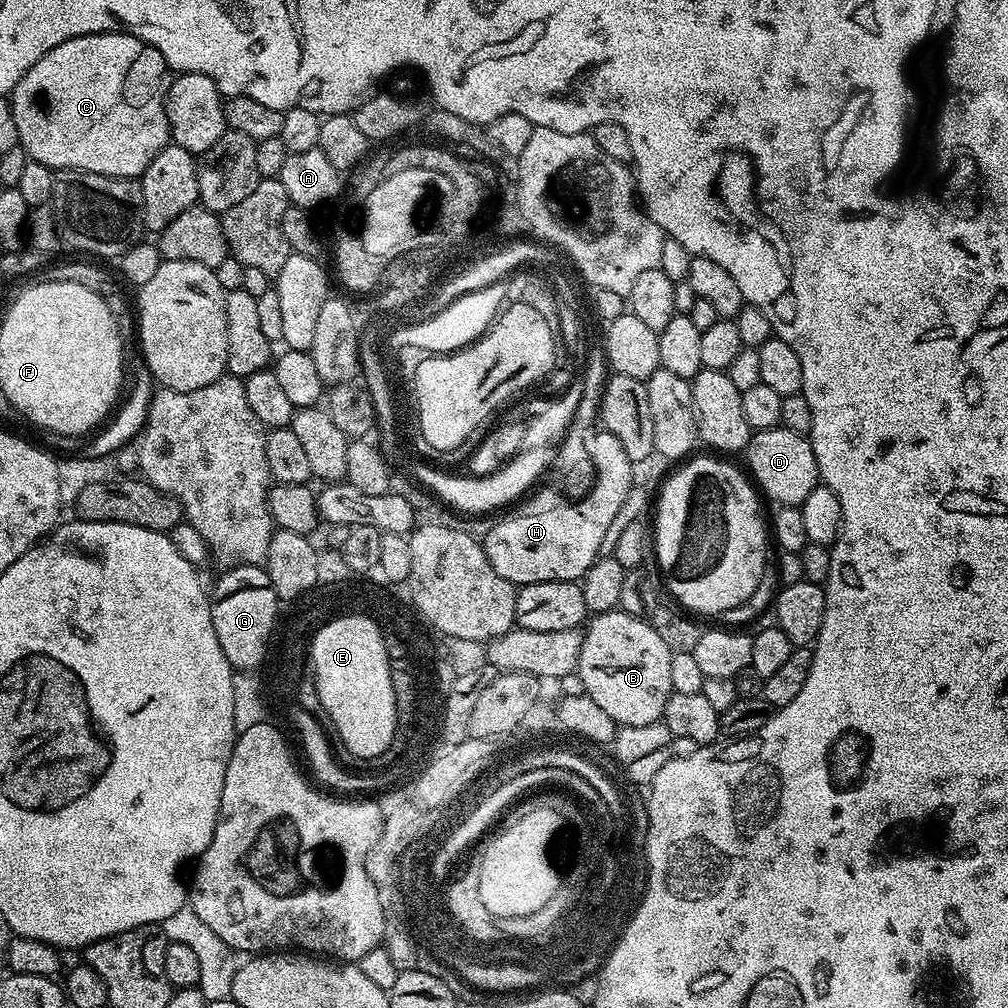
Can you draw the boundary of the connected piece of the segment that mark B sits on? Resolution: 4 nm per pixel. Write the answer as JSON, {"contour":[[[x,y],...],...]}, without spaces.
{"contour":[[[617,610],[593,615],[591,619],[587,621],[586,627],[583,629],[583,634],[584,641],[582,642],[582,654],[580,655],[580,667],[578,671],[584,683],[585,693],[590,698],[594,698],[594,702],[598,702],[598,706],[602,706],[602,710],[606,710],[606,714],[610,714],[610,718],[614,718],[617,725],[646,726],[647,724],[657,723],[657,721],[663,717],[666,702],[673,694],[672,687],[670,686],[670,658],[673,652],[668,649],[666,642],[662,642],[662,637],[659,636],[658,630],[654,630],[647,619],[639,616],[631,616],[630,614]]]}

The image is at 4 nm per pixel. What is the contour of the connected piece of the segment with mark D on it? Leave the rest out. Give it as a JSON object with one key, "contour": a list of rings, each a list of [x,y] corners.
{"contour":[[[767,428],[761,432],[753,431],[748,439],[746,457],[748,456],[748,468],[755,487],[765,497],[769,496],[776,506],[799,506],[821,483],[818,462],[814,458],[812,441],[808,436],[794,434],[794,430],[785,428]]]}

